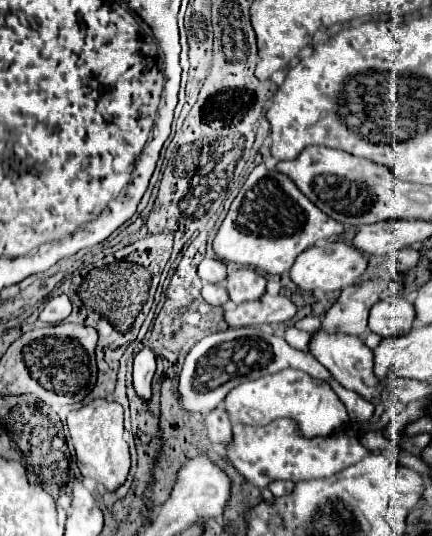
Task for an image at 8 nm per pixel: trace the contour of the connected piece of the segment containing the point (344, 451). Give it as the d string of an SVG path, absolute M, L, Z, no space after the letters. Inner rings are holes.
M279 419L263 427L233 425L233 439L227 443L225 457L231 463L231 467L237 469L237 473L251 485L265 489L273 481L309 481L319 477L335 475L337 471L361 461L367 455L373 455L377 451L367 449L361 445L357 435L327 435L327 437L303 437L299 431L299 425L291 419Z

